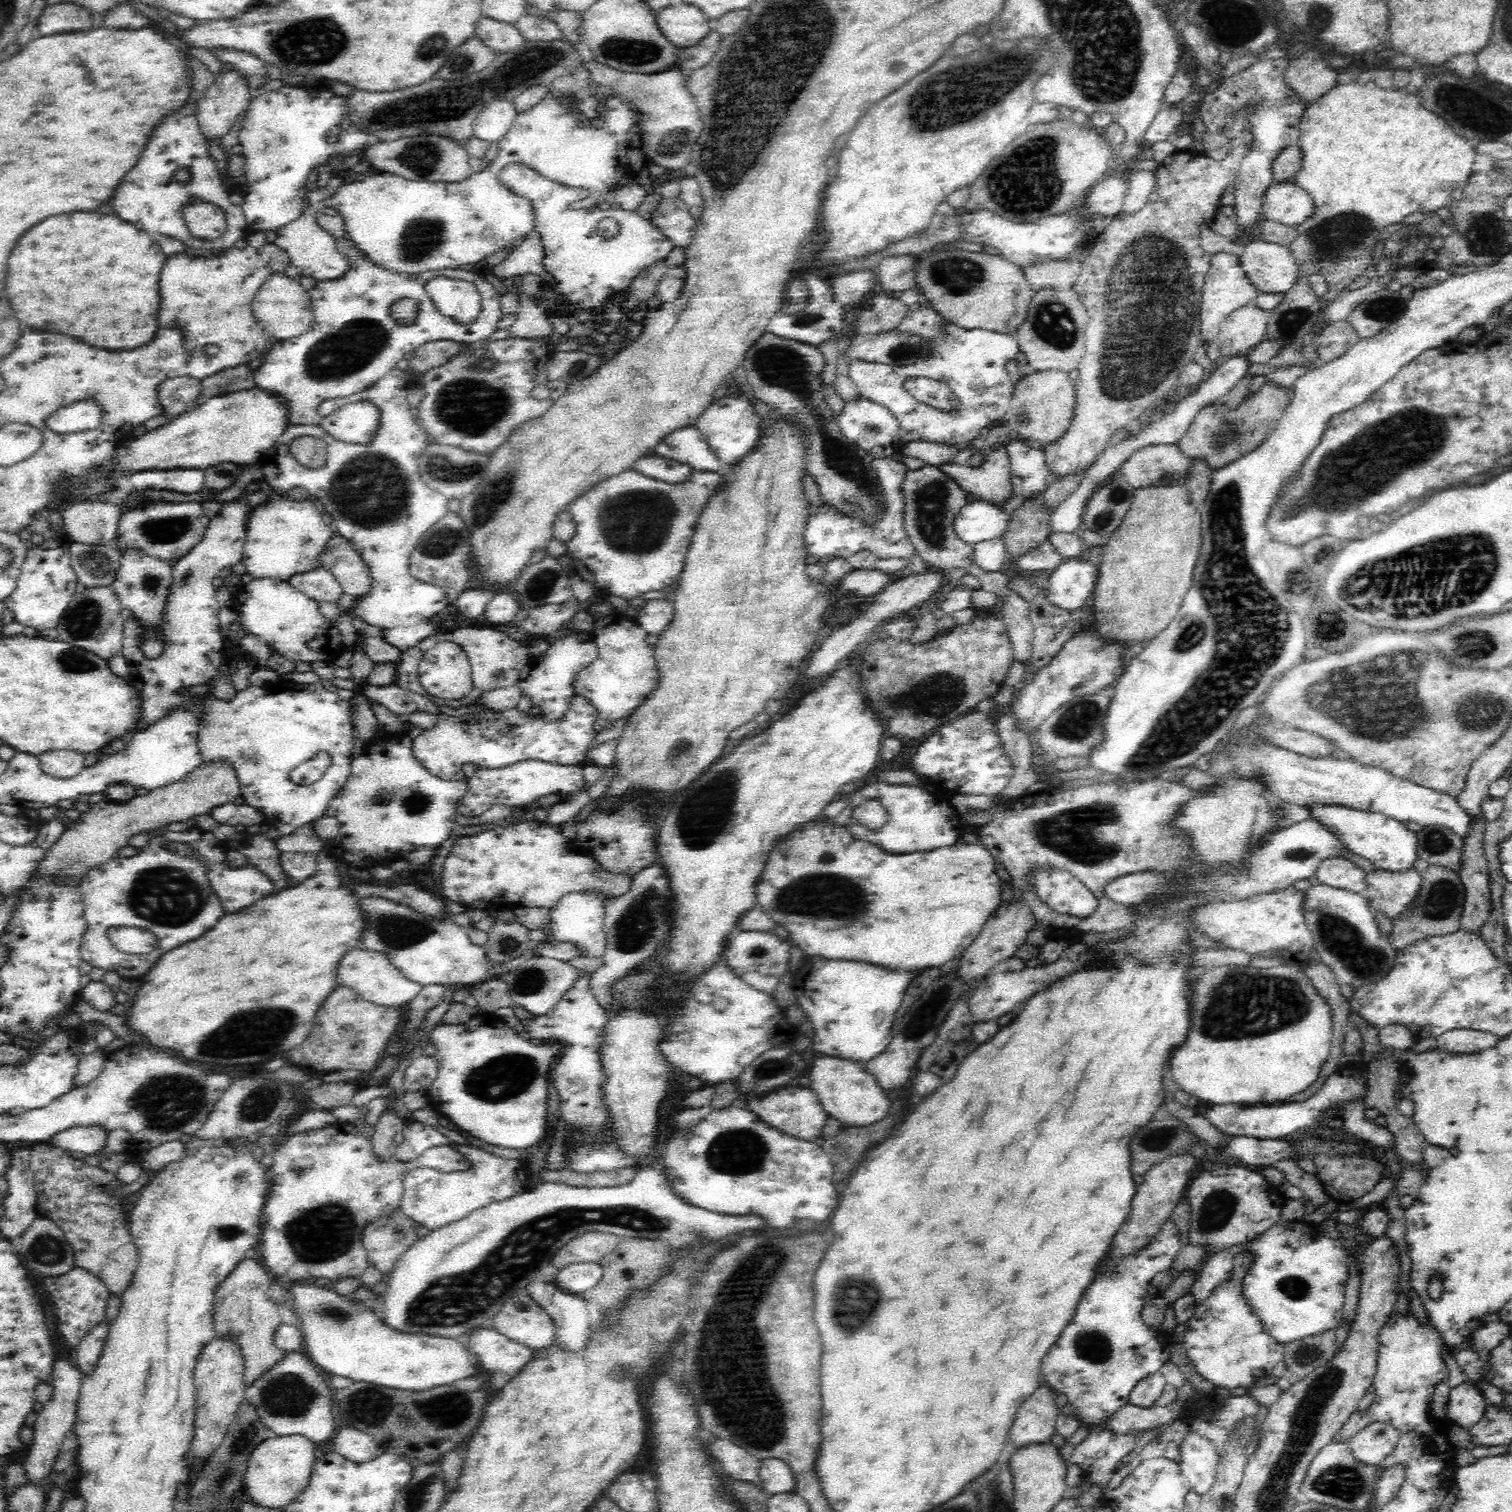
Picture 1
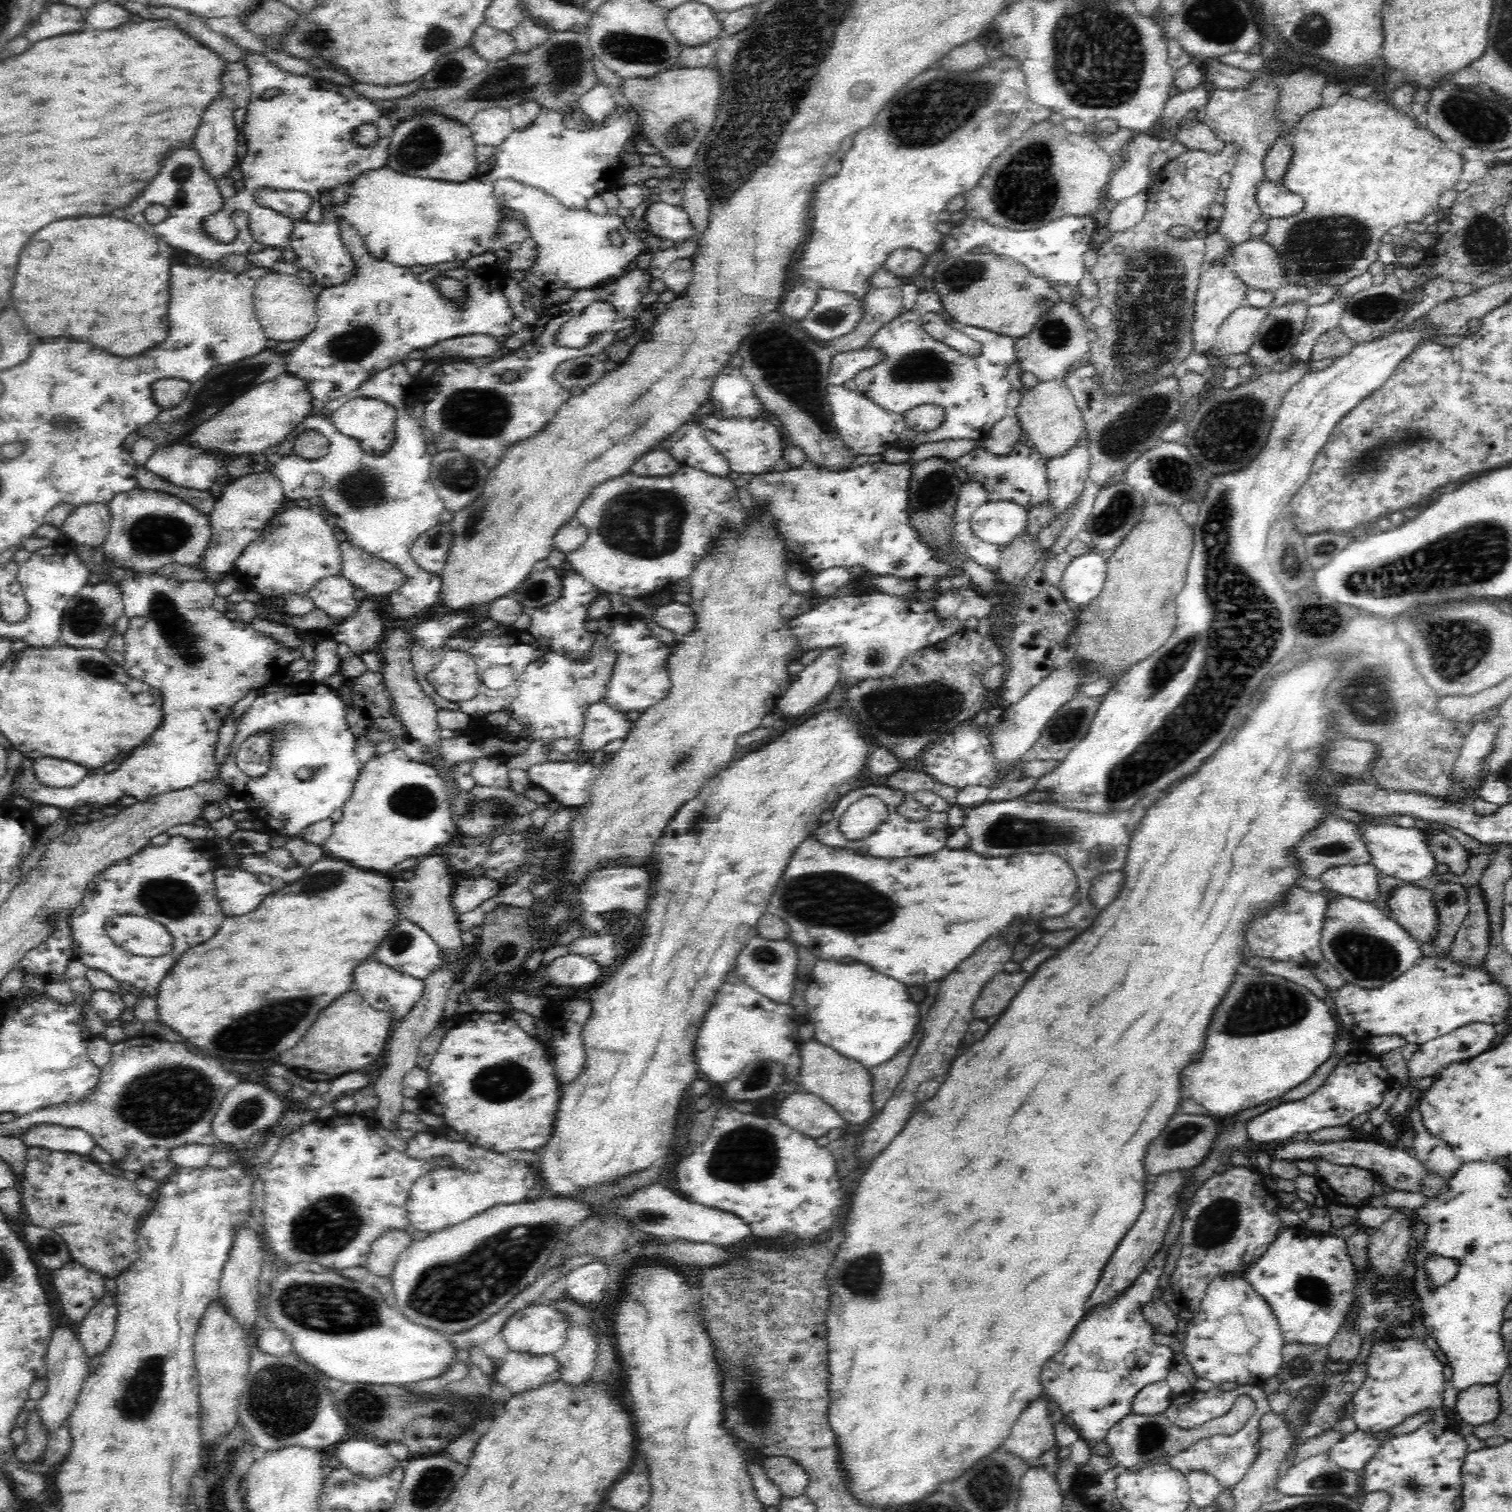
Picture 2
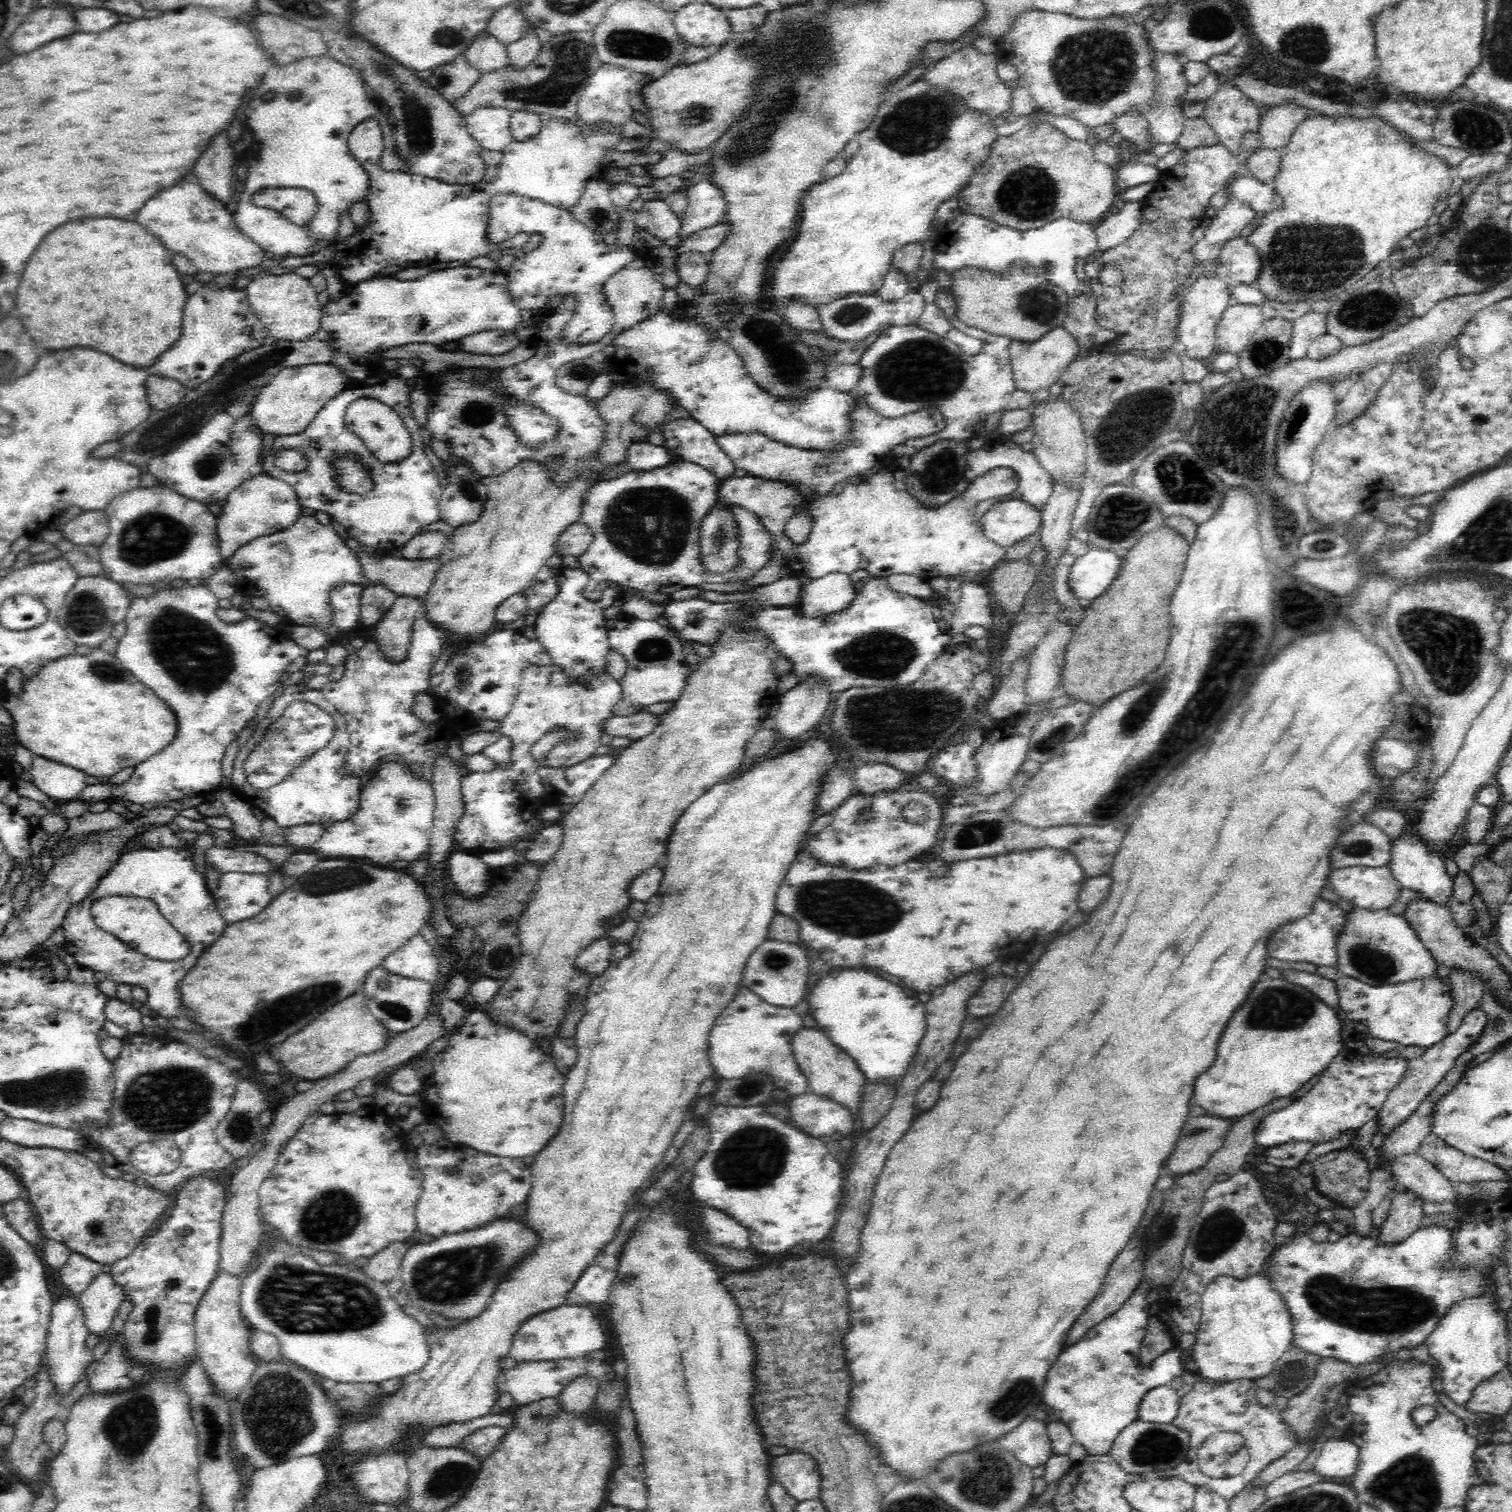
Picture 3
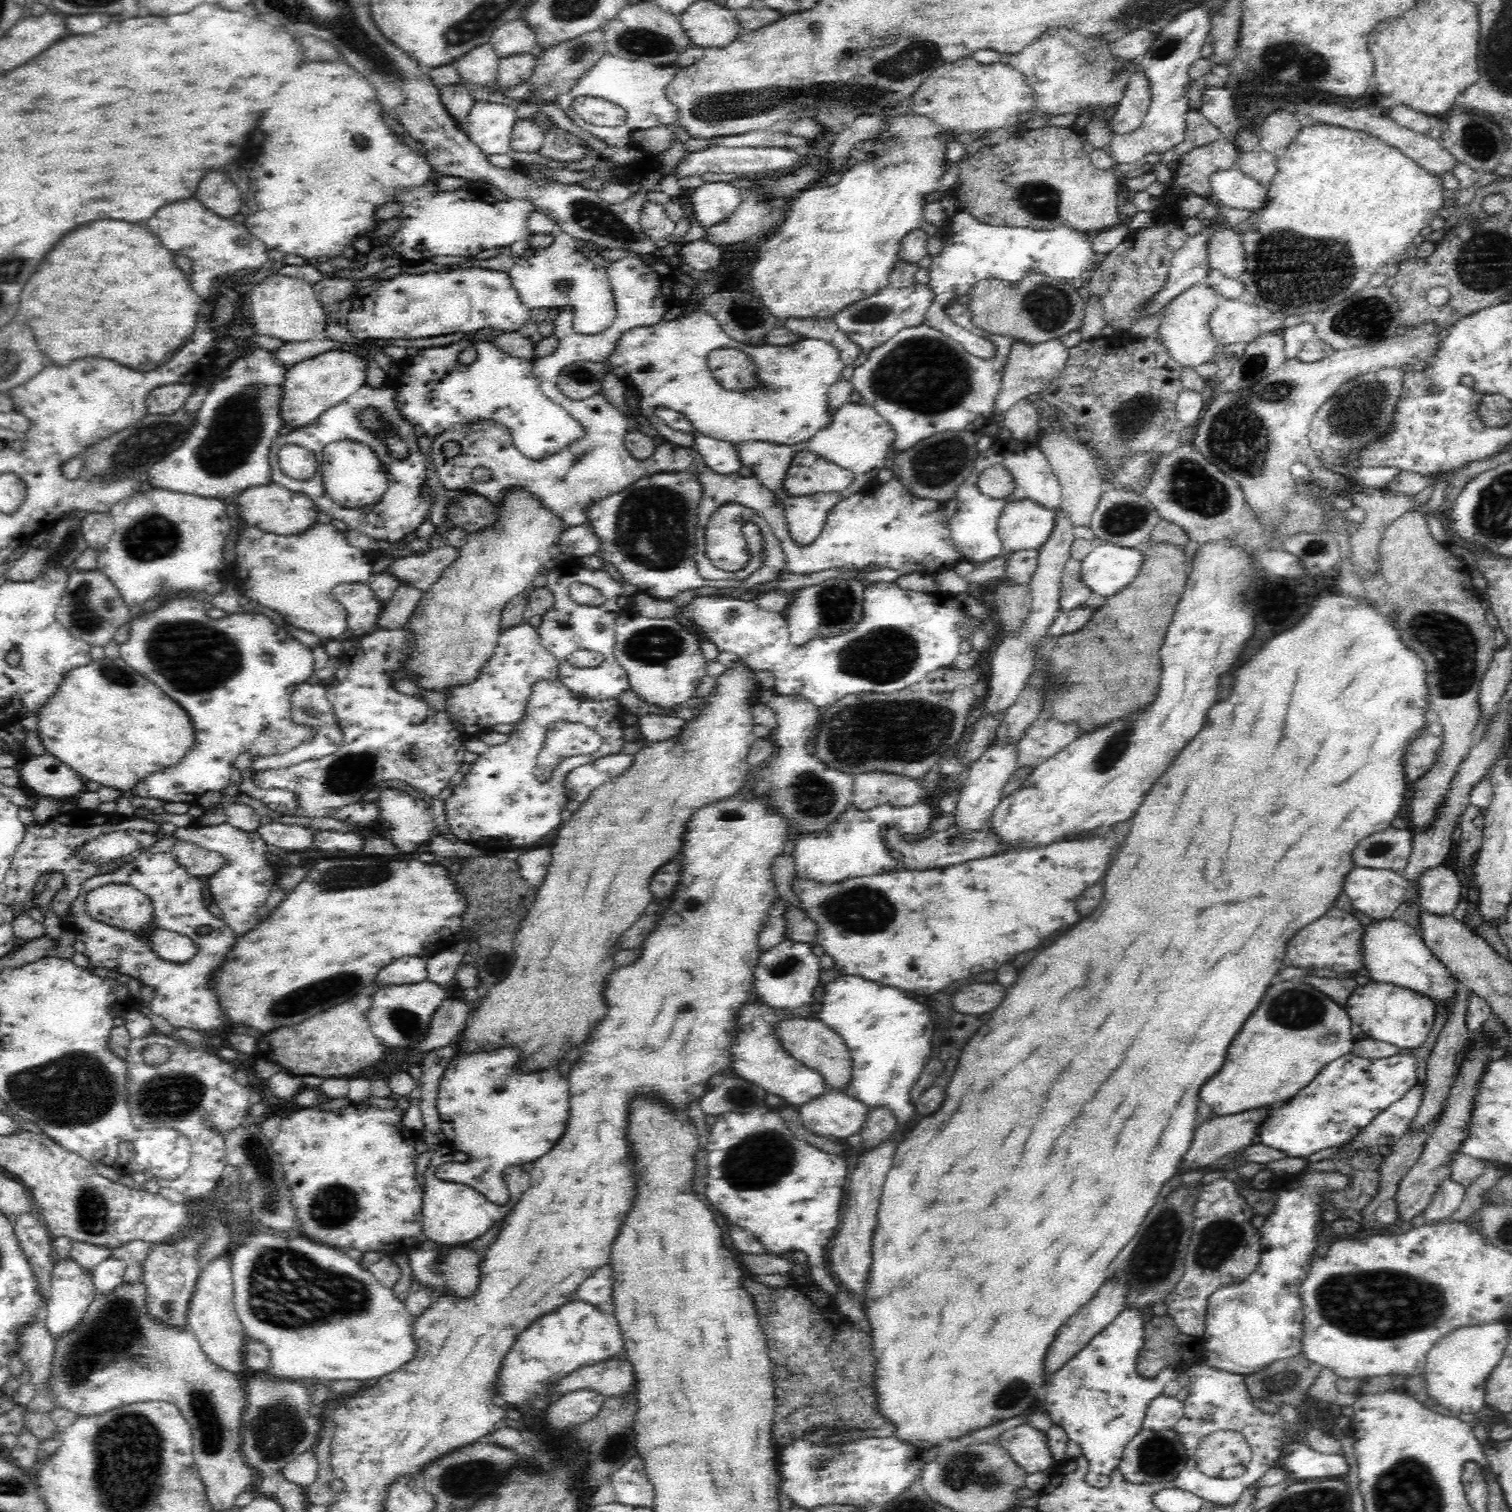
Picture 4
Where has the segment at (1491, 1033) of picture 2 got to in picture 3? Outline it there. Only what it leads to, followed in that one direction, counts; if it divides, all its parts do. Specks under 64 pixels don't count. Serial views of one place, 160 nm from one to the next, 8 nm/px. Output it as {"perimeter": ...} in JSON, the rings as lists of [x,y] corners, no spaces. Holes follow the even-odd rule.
{"perimeter":[[[1476,1008],[1468,1012],[1462,1020],[1462,1024],[1455,1032],[1448,1034],[1441,1042],[1424,1049],[1424,1054],[1420,1058],[1408,1060],[1406,1064],[1406,1074],[1402,1076],[1400,1082],[1389,1092],[1384,1106],[1380,1109],[1378,1117],[1378,1133],[1388,1135],[1394,1132],[1395,1126],[1408,1118],[1410,1114],[1418,1108],[1422,1099],[1433,1090],[1433,1088],[1451,1072],[1457,1065],[1458,1058],[1466,1053],[1470,1046],[1477,1045],[1489,1022],[1486,1012],[1482,1008]]]}

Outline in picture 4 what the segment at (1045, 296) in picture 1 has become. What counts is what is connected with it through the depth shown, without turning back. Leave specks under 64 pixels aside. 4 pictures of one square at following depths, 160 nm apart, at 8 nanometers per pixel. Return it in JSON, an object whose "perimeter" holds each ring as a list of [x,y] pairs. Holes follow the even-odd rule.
{"perimeter":[[[1060,337],[1039,343],[1024,343],[1015,340],[1005,362],[1002,390],[998,394],[997,405],[994,406],[994,415],[1002,414],[1019,400],[1027,398],[1030,394],[1041,393],[1042,390],[1048,388],[1050,382],[1056,380],[1064,370],[1068,358],[1069,348],[1062,343]]]}

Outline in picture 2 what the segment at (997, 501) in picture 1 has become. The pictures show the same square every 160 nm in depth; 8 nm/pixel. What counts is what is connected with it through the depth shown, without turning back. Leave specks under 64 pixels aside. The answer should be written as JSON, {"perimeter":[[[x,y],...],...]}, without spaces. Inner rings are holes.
{"perimeter":[[[1013,413],[1008,414],[997,425],[992,426],[992,430],[982,440],[982,445],[994,456],[1004,456],[1012,452],[1022,433],[1017,417]]]}

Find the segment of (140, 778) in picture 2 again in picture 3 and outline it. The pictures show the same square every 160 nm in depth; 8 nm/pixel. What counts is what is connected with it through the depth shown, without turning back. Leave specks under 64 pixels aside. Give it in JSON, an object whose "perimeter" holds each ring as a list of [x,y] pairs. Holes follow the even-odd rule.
{"perimeter":[[[188,584],[182,588],[164,588],[152,596],[131,600],[124,620],[127,631],[119,640],[114,656],[128,673],[166,700],[174,713],[177,730],[170,744],[140,762],[126,782],[108,784],[105,778],[104,782],[87,784],[72,800],[90,806],[105,801],[112,801],[117,806],[122,801],[140,805],[156,804],[194,798],[220,786],[223,778],[222,758],[227,746],[238,738],[246,724],[256,716],[259,705],[293,673],[305,668],[309,654],[307,648],[287,636],[287,630],[283,627],[270,627],[254,617],[245,617],[235,623],[222,621],[216,615],[220,605],[222,603],[214,596],[214,592],[210,592],[206,586]]]}

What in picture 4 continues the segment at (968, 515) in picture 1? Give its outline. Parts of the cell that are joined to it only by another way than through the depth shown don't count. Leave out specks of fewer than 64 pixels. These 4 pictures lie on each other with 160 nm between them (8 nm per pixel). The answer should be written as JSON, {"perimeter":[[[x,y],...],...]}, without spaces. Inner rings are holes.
{"perimeter":[[[1010,501],[998,518],[998,535],[1005,552],[1039,550],[1054,528],[1054,509],[1037,502]]]}

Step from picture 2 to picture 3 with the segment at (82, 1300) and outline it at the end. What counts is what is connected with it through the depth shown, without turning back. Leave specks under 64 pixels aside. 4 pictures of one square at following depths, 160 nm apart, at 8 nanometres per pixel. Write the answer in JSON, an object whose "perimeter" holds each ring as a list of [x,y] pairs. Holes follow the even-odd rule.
{"perimeter":[[[72,1253],[66,1264],[58,1270],[60,1282],[76,1299],[90,1289],[91,1282],[102,1274],[102,1265],[92,1262],[81,1254]]]}

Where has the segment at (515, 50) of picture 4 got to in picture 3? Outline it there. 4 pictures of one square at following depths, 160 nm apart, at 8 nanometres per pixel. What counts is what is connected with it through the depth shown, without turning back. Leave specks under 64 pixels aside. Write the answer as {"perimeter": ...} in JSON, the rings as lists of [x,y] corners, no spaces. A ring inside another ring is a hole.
{"perimeter":[[[510,2],[506,6],[502,6],[502,10],[496,10],[487,24],[486,30],[494,35],[494,37],[503,44],[512,44],[518,42],[522,35],[532,26],[528,26],[530,22],[524,18],[519,6],[516,2]]]}

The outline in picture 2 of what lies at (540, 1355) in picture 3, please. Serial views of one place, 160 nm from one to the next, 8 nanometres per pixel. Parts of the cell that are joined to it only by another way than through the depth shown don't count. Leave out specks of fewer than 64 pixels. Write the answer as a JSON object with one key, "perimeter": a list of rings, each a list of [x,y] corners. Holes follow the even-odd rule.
{"perimeter":[[[531,1304],[514,1311],[501,1328],[509,1349],[554,1354],[565,1343],[567,1321],[561,1312],[546,1304]]]}

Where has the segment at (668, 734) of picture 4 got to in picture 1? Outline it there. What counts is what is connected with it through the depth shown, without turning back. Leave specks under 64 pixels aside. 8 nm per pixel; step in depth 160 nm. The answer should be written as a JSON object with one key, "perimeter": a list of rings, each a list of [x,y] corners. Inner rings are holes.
{"perimeter":[[[572,695],[562,716],[554,720],[546,719],[542,714],[534,716],[528,711],[520,712],[516,707],[502,711],[488,709],[462,716],[449,716],[440,712],[434,728],[423,730],[413,739],[414,756],[434,776],[453,781],[465,778],[462,766],[466,763],[473,763],[480,769],[508,766],[523,760],[539,760],[559,765],[584,765],[588,748],[596,737],[593,731],[594,717],[594,707],[582,695]]]}

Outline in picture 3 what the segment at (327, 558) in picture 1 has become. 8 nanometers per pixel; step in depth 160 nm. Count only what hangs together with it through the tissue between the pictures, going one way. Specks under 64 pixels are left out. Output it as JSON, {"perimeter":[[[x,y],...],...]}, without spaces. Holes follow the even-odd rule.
{"perimeter":[[[368,552],[355,554],[369,585],[380,585],[399,597],[419,598],[426,595],[441,567],[440,559],[414,561],[401,556],[370,556]]]}

